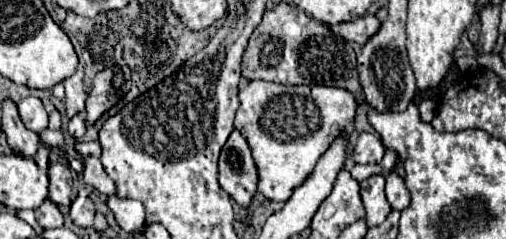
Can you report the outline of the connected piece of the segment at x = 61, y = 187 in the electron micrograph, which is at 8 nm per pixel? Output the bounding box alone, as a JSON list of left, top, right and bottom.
[47,162,71,206]

